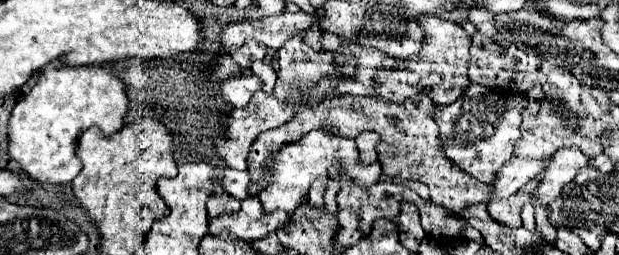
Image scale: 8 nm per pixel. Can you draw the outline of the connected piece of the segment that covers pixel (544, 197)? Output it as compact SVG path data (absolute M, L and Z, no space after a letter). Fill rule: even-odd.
M577 147L559 149L549 159L549 169L539 179L539 185L533 189L531 197L539 201L539 205L549 205L559 197L563 185L575 179L581 167L589 167L589 157L585 157Z

